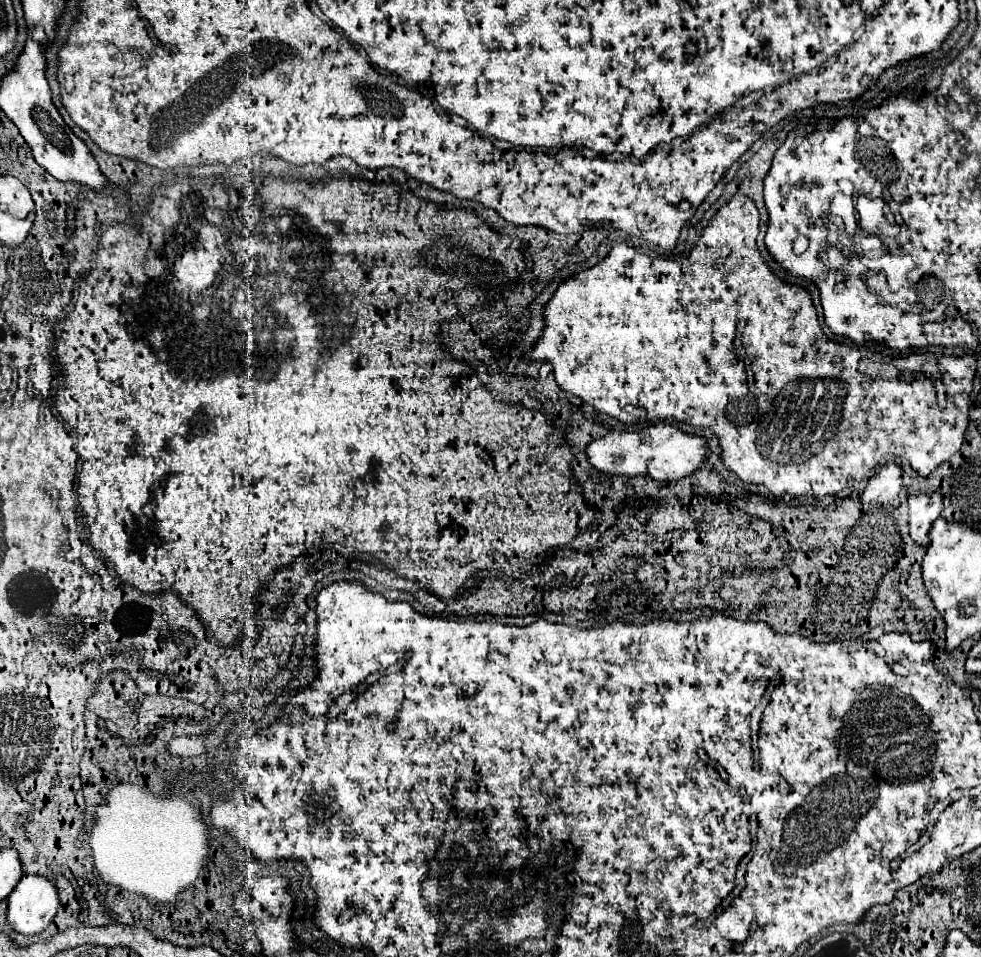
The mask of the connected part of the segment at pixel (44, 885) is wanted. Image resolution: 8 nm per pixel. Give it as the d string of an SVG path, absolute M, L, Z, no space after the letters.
M24 876L8 896L8 922L20 934L42 932L60 906L58 888L44 876Z

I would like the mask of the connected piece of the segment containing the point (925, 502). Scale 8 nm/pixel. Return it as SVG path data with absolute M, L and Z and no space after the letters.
M934 490L932 494L920 492L908 496L910 504L910 536L918 540L918 544L928 546L930 538L930 526L942 512L942 494L940 490Z

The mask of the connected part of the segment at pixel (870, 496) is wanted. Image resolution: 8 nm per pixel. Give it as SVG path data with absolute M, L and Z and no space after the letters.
M890 460L882 466L868 482L862 492L862 504L892 504L894 508L900 504L900 488L902 488L902 466Z

